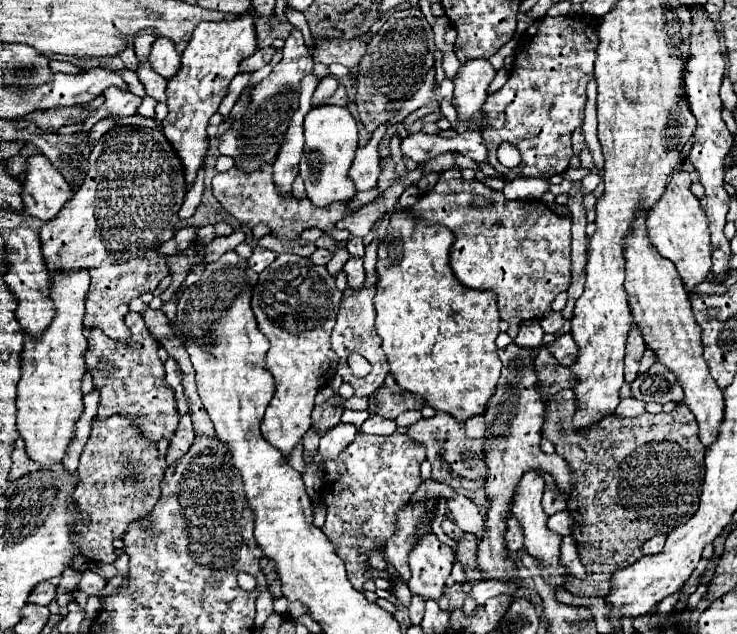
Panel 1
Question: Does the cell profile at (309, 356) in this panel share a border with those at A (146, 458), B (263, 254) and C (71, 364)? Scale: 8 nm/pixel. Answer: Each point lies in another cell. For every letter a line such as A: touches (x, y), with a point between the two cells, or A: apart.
A: apart
B: touches (269, 265)
C: apart

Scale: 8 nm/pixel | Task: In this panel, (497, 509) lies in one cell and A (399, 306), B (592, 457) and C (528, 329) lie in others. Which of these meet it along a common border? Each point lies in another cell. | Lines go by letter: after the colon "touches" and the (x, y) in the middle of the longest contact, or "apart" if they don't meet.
A: touches (497, 380)
B: touches (570, 471)
C: touches (522, 346)

